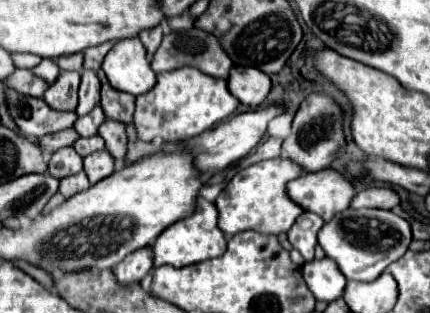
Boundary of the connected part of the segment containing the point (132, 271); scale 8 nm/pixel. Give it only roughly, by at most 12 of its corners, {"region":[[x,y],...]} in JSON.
{"region":[[152,247],[136,249],[114,267],[118,281],[140,281],[152,269]]}

